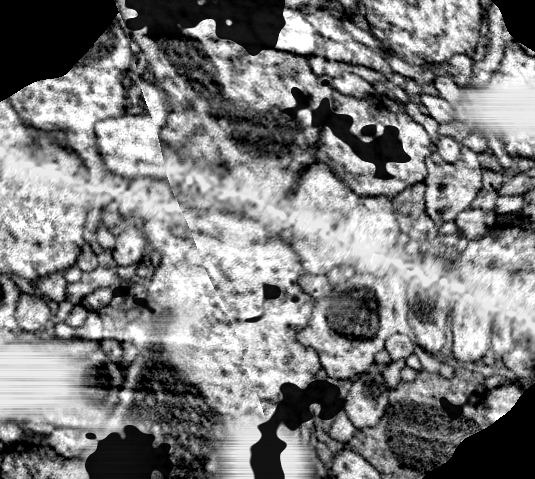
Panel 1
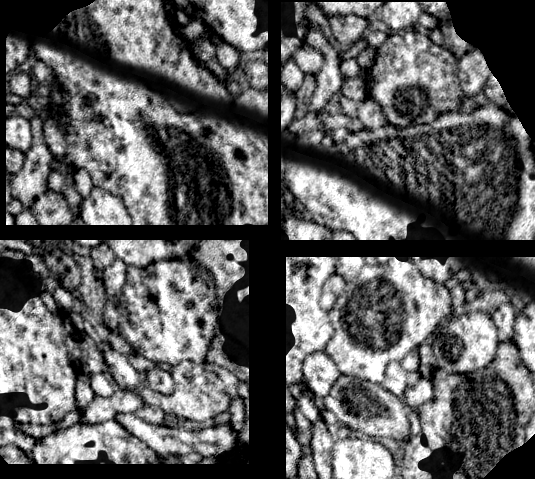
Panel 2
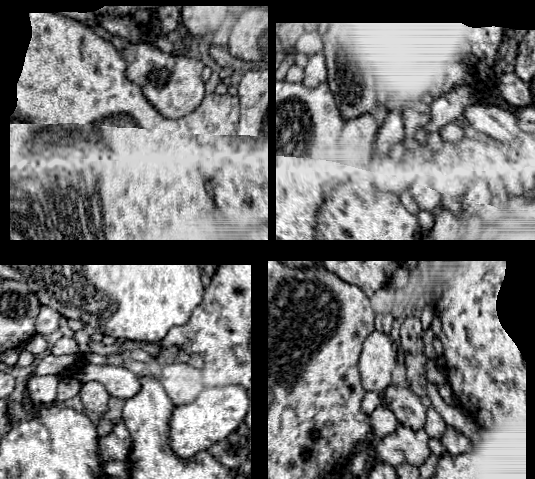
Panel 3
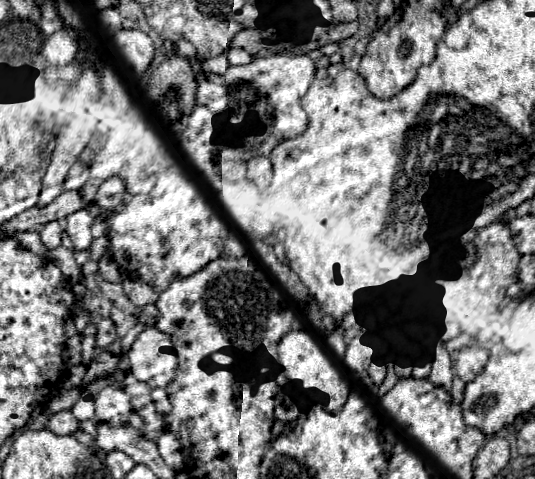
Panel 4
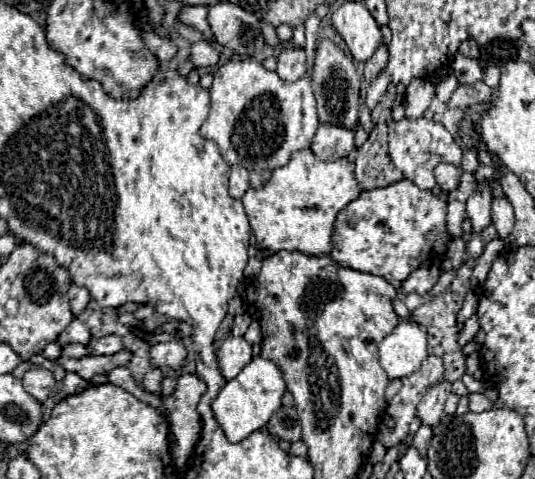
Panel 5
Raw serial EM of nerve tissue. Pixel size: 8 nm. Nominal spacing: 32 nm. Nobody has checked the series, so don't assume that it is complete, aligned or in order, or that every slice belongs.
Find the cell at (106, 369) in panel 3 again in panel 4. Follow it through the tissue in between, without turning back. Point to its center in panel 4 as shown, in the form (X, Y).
(360, 353)

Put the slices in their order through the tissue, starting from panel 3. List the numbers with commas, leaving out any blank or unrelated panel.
3, 2, 4, 1, 5

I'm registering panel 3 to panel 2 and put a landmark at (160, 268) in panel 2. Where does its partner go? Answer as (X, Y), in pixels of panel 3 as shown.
(345, 276)

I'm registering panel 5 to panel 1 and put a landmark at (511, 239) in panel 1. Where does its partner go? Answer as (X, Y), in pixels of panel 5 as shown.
(433, 52)

